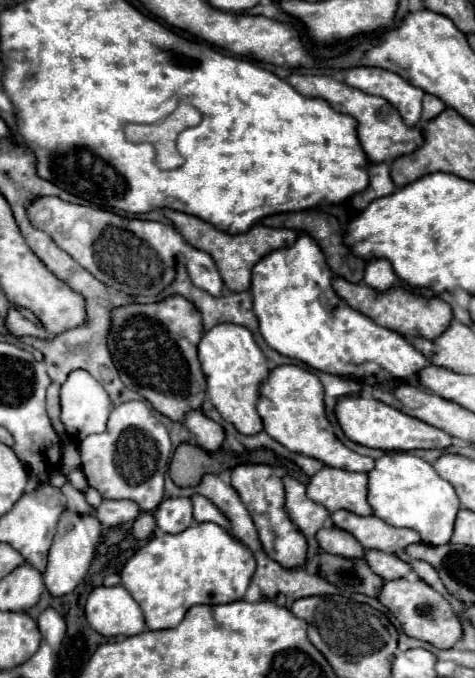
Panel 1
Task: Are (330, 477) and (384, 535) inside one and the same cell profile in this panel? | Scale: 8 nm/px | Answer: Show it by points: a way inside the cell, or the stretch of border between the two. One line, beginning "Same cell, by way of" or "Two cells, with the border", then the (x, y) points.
Two cells, with the border (331, 514), (335, 512), (335, 510), (349, 510), (349, 512), (353, 512), (353, 514), (358, 514), (359, 516), (372, 515)

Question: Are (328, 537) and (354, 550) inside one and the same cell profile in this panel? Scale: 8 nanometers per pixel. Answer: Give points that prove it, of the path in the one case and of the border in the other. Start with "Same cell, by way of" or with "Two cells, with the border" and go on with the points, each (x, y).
Same cell, by way of (344, 536)

